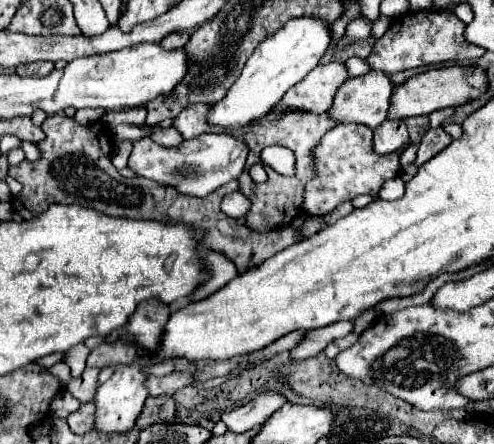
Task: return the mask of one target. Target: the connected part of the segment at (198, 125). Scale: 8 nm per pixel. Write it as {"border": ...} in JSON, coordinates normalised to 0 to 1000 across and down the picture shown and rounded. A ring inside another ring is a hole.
{"border":[[[411,232],[383,236],[354,264],[350,286],[370,304],[370,313],[391,313],[407,300],[431,300],[435,282],[415,273],[419,255],[423,255],[423,236],[411,236]]]}

